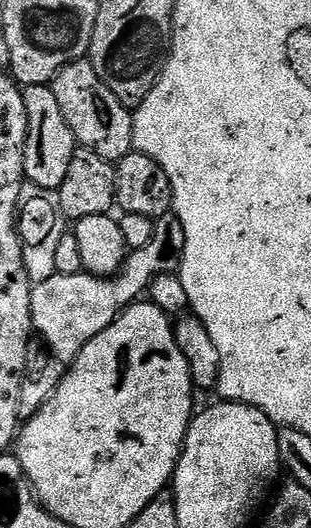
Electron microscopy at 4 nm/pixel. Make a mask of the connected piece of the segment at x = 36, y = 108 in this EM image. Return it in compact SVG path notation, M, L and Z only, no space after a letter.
M38 83L32 87L23 87L22 93L27 114L27 140L23 162L26 182L40 191L58 192L61 181L65 181L69 161L73 161L73 153L77 149L75 138L69 125L65 125L61 105L57 105L57 97L50 85Z

